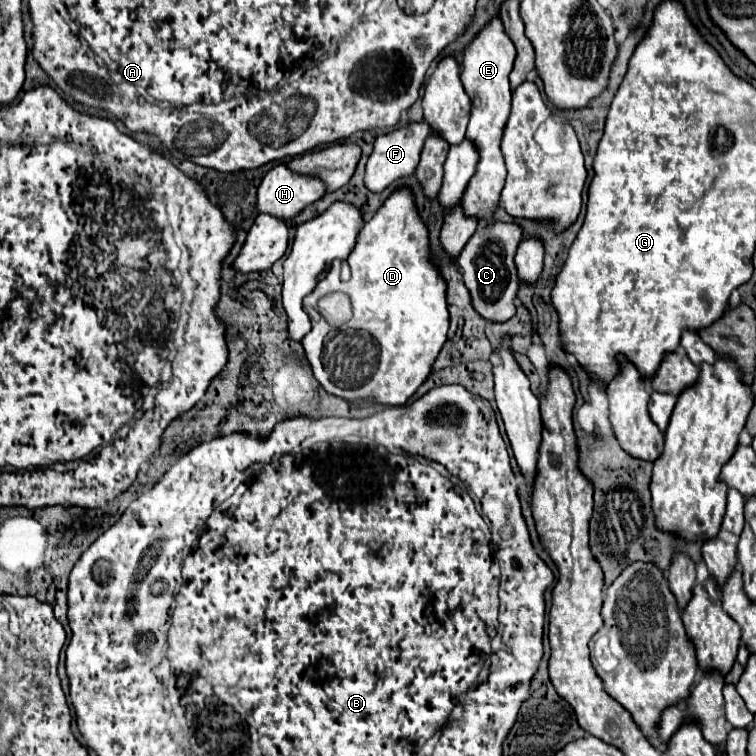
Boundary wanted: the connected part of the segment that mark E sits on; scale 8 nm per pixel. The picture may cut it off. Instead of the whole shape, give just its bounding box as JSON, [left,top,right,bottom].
[461,16,515,222]

